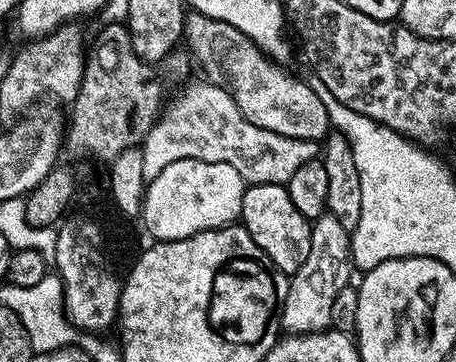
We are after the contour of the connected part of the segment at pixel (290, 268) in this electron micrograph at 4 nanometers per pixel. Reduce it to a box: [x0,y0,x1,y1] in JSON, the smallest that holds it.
[240,185,312,276]

